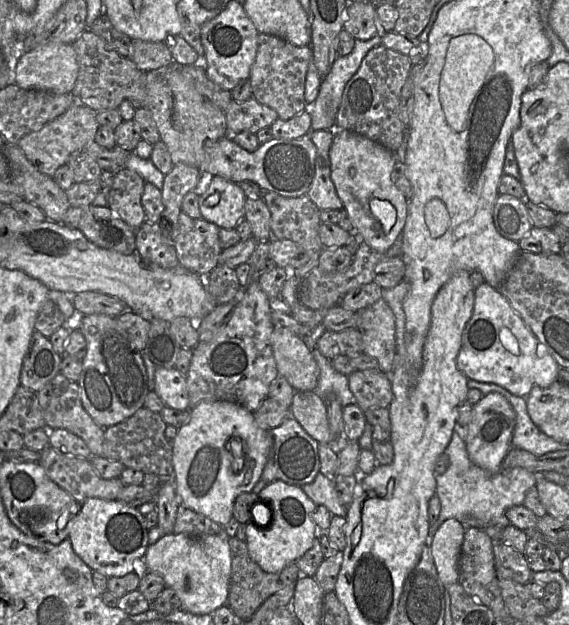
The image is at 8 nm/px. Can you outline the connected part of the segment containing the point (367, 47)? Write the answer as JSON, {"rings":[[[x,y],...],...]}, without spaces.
{"rings":[[[379,35],[366,41],[355,40],[349,55],[335,59],[330,73],[321,82],[316,100],[306,105],[311,116],[311,130],[336,129],[336,116],[346,84],[357,72],[366,54],[381,45],[381,41]]]}

